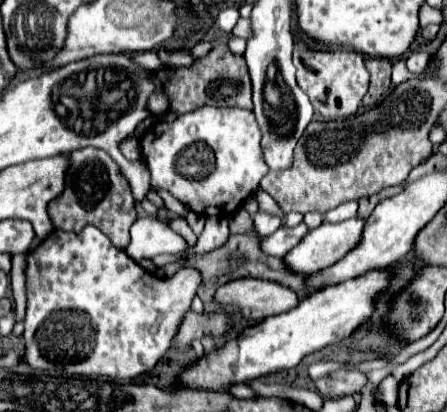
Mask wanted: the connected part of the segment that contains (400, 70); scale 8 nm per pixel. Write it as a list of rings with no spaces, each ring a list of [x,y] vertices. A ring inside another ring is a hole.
[[[397,59],[397,61],[393,63],[393,85],[399,85],[399,83],[403,83],[403,81],[407,81],[407,79],[413,79],[413,77],[423,77],[423,73],[421,73],[421,75],[409,73],[403,59]]]

